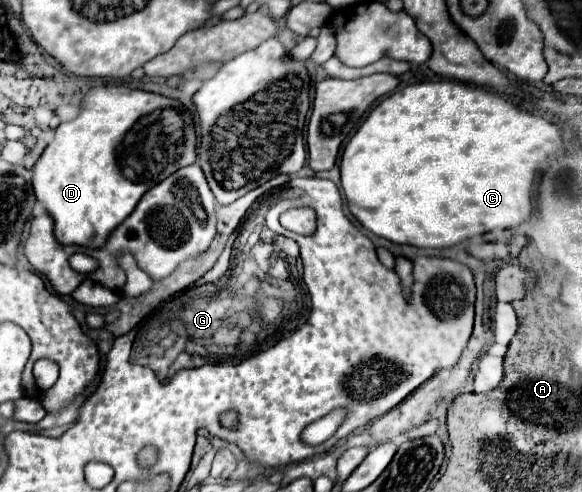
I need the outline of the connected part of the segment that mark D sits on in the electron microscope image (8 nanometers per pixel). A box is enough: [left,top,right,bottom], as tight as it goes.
[34,86,196,248]

